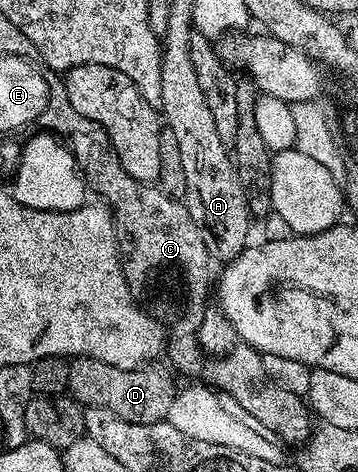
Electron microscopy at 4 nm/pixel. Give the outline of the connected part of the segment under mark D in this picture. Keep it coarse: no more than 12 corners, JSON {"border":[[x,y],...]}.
{"border":[[77,357],[68,394],[123,421],[159,423],[175,394],[156,366]]}

